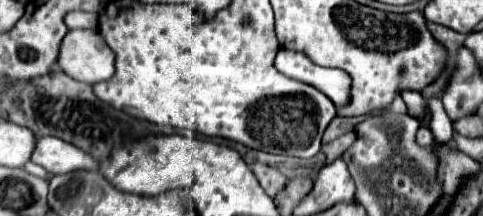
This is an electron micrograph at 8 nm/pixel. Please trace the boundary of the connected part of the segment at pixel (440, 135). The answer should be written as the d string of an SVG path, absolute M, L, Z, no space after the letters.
M429 97L427 101L429 113L431 113L431 121L429 121L429 129L433 133L435 143L443 143L443 145L453 145L453 123L449 119L449 115L443 109L443 103L437 97Z

